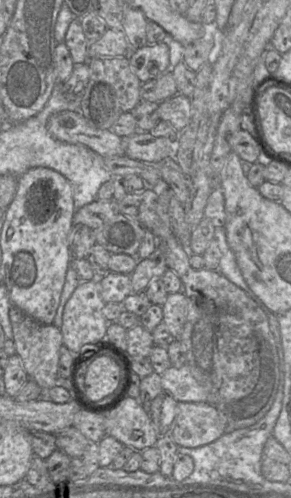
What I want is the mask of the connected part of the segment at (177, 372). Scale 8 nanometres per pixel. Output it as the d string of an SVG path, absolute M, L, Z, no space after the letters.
M187 365L171 366L161 375L163 391L177 402L208 402L209 390L192 375Z

